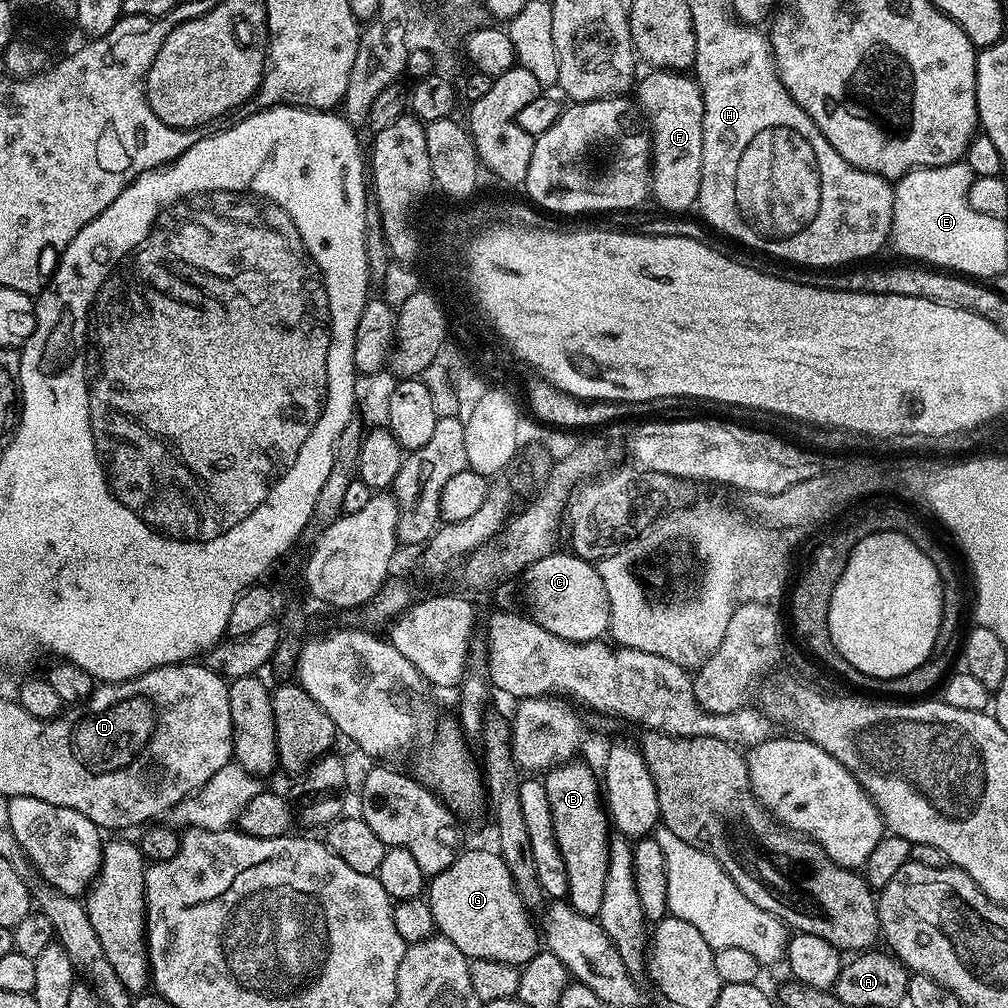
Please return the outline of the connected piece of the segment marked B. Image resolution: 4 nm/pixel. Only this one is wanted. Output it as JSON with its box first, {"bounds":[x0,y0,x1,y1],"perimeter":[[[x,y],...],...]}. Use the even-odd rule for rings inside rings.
{"bounds":[543,762,610,917],"perimeter":[[[569,762],[559,765],[543,777],[550,814],[554,818],[554,834],[566,864],[567,903],[583,916],[599,917],[602,890],[606,886],[610,822],[600,803],[602,794],[598,776],[584,764]]]}

